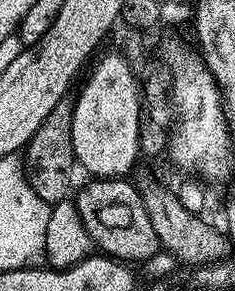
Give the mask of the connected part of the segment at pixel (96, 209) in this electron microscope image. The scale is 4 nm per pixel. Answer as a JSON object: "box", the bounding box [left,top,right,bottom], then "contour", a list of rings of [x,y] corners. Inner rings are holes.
{"box":[75,177,159,264],"contour":[[[124,177],[89,180],[89,183],[75,194],[77,211],[83,220],[83,228],[93,237],[94,247],[102,255],[118,259],[126,264],[153,258],[159,245],[151,219],[144,207],[142,191],[125,182]]]}

